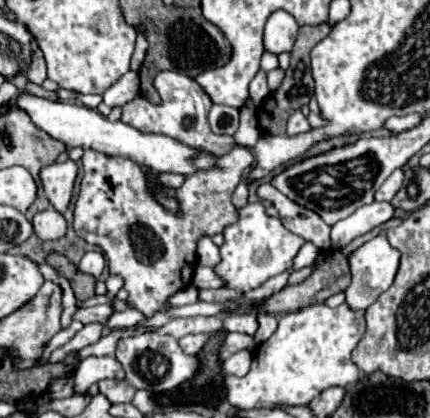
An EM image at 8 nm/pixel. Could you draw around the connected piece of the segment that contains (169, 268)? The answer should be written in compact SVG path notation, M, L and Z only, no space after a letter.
M86 149L82 165L84 177L74 211L74 229L82 239L86 237L88 243L98 245L108 259L110 273L124 279L128 307L144 315L144 321L130 329L140 329L158 311L172 309L170 297L186 289L192 281L198 239L202 235L214 237L228 227L230 209L224 207L224 197L228 197L230 189L224 187L222 175L212 175L212 169L198 171L180 189L170 191L182 203L182 217L174 217L154 201L146 189L142 169L134 161Z

